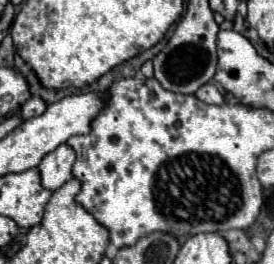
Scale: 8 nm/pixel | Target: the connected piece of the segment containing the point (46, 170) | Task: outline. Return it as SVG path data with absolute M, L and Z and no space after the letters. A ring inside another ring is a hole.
M60 145L54 151L50 151L42 163L38 165L40 175L42 175L42 185L50 191L60 189L64 183L68 183L74 175L72 175L72 165L74 165L74 149L70 149L70 145Z

